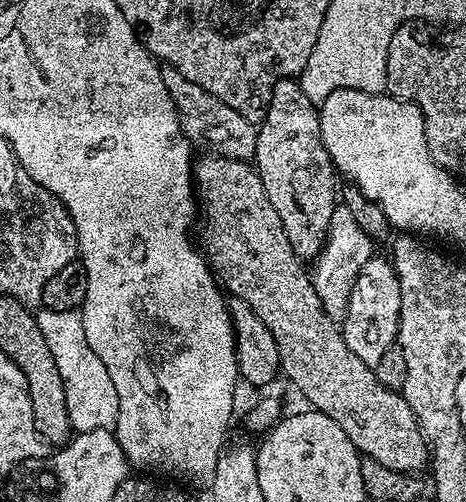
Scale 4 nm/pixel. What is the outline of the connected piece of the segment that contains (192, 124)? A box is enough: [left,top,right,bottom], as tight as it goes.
[161,65,257,160]

